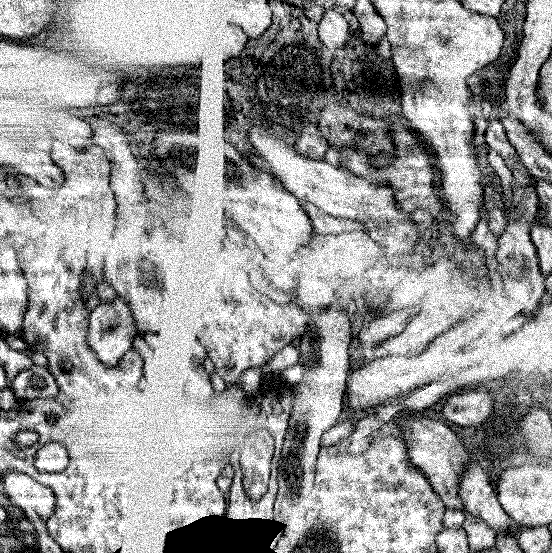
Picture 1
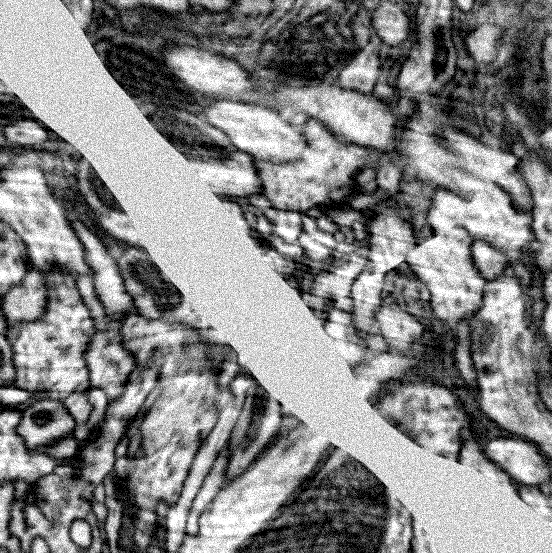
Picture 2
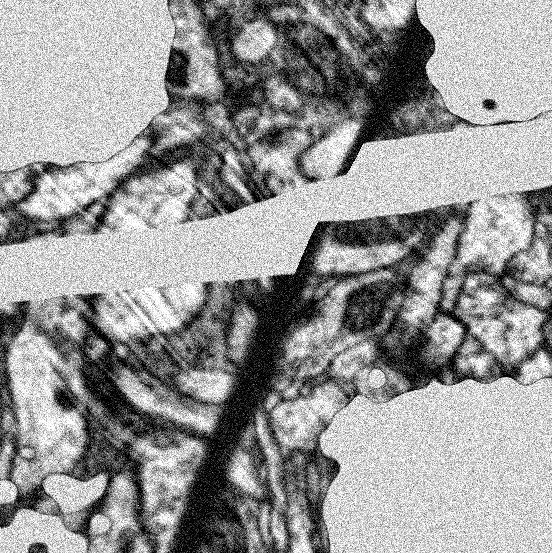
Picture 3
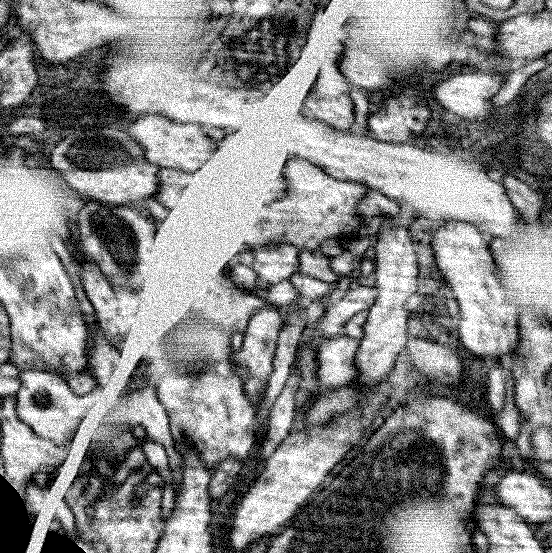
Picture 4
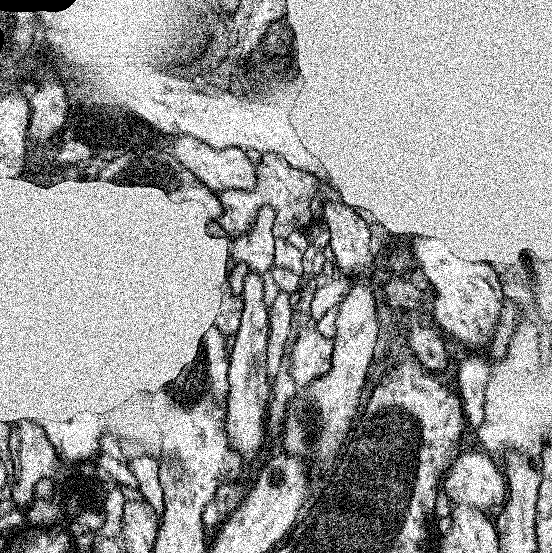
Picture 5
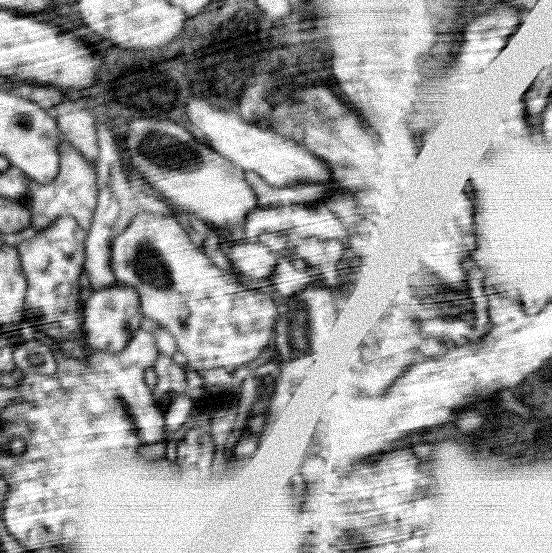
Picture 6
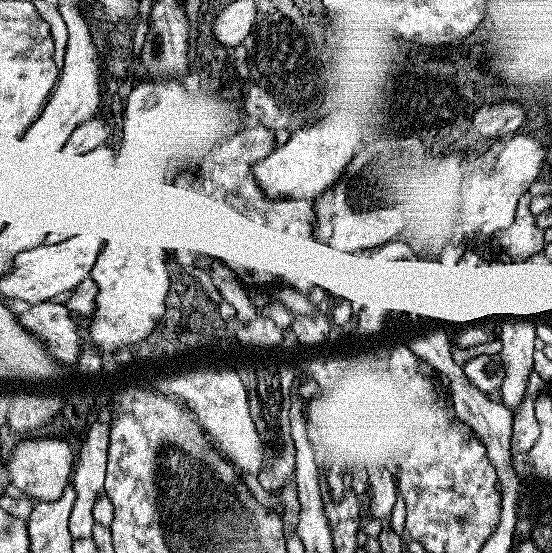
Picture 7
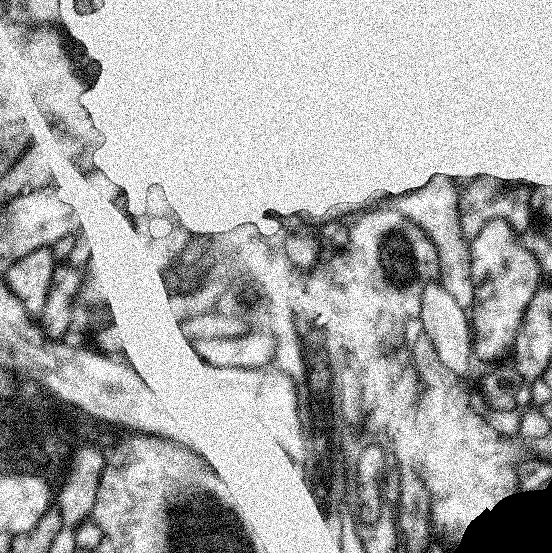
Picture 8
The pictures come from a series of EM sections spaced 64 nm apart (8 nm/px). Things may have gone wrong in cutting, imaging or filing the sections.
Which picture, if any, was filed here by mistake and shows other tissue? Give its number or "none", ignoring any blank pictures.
none

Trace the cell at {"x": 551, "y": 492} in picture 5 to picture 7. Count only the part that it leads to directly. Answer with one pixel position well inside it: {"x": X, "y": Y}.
{"x": 22, "y": 509}

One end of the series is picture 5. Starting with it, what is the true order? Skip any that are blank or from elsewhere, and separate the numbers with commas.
5, 4, 2, 3, 7, 8, 6, 1

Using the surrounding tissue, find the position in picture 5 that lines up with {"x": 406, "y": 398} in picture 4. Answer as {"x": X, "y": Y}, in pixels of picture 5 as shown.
{"x": 386, "y": 382}

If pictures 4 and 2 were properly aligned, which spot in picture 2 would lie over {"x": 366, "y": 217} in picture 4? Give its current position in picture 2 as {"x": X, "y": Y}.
{"x": 352, "y": 180}

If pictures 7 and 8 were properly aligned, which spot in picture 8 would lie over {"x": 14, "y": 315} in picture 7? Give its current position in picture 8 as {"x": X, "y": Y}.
{"x": 0, "y": 277}

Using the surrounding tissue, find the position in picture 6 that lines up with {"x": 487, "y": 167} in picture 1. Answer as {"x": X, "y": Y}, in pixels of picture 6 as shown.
{"x": 469, "y": 195}

